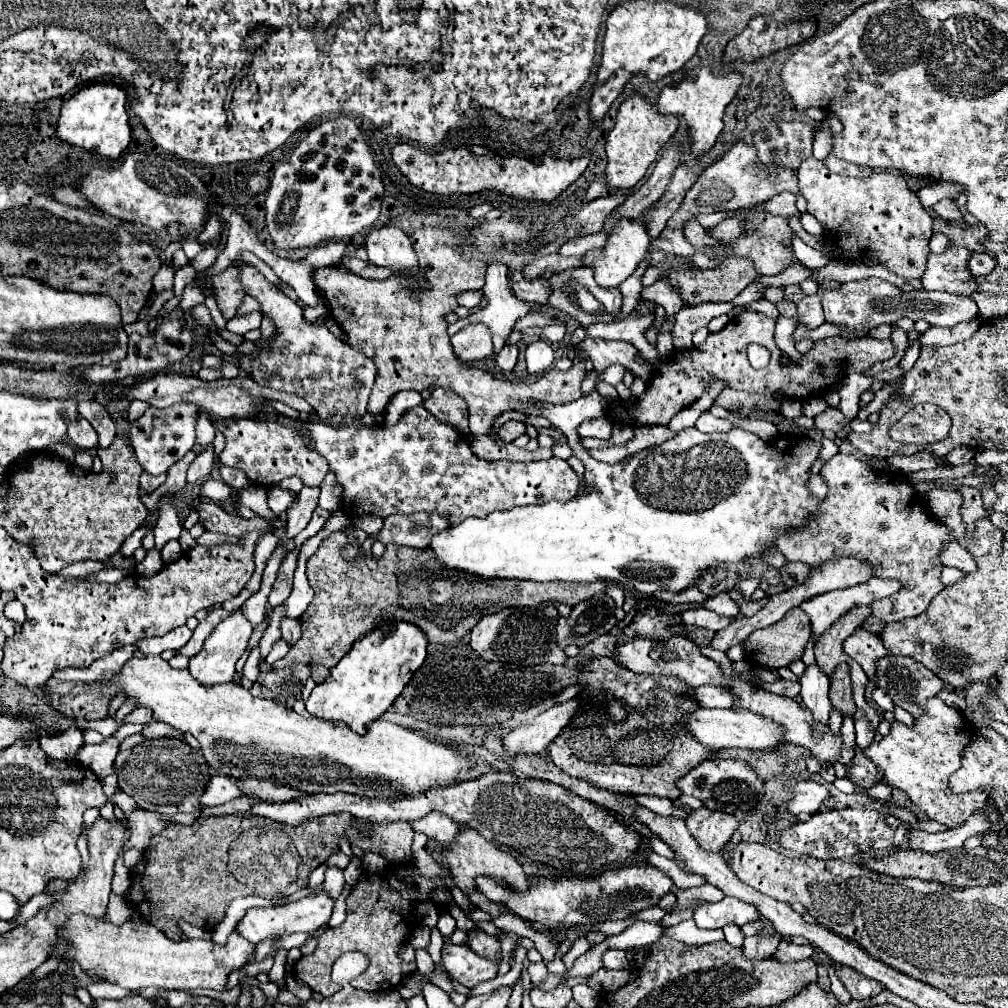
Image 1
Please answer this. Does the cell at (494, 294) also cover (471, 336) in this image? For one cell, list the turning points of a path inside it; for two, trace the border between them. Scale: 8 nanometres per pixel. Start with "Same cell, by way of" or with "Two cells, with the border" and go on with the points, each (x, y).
Two cells, with the border (450, 337), (468, 325), (484, 324), (490, 330), (494, 353)

